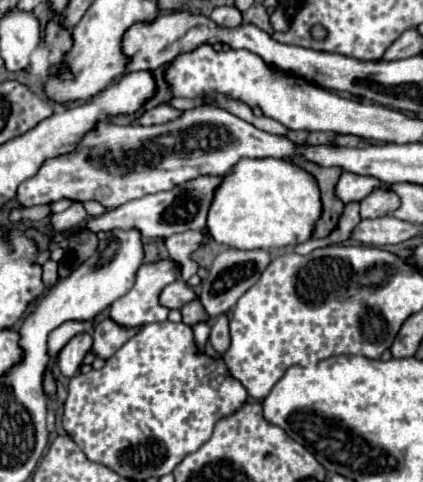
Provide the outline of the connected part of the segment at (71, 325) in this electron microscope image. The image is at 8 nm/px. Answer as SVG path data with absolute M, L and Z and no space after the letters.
M67 320L61 326L57 326L55 330L49 332L47 338L47 354L51 360L55 360L55 356L61 352L61 348L77 334L81 332L89 332L93 328L95 320Z

